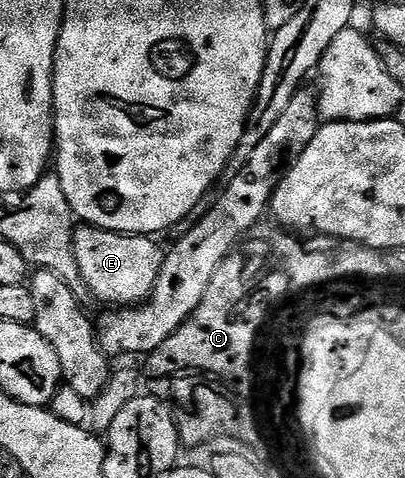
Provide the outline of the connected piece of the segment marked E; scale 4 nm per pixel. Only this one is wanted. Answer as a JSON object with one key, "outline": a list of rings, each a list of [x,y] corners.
{"outline":[[[86,223],[74,227],[75,262],[79,264],[79,274],[89,287],[90,293],[94,297],[97,295],[103,303],[109,304],[105,306],[136,306],[148,301],[155,282],[159,278],[159,270],[165,261],[165,252],[155,241],[153,236],[127,236],[124,232],[108,232]]]}

